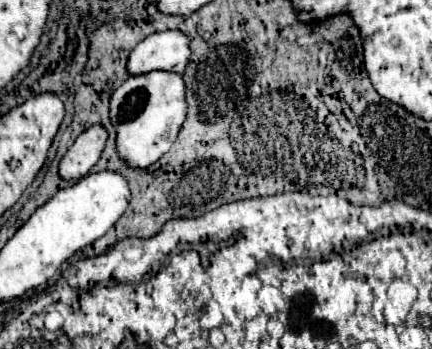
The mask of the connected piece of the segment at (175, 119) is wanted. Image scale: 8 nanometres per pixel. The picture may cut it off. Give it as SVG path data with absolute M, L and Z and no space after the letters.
M149 72L141 76L129 76L109 100L111 124L117 130L115 148L117 154L127 162L129 168L145 170L157 162L175 142L183 118L187 112L185 86L181 74L171 72Z

